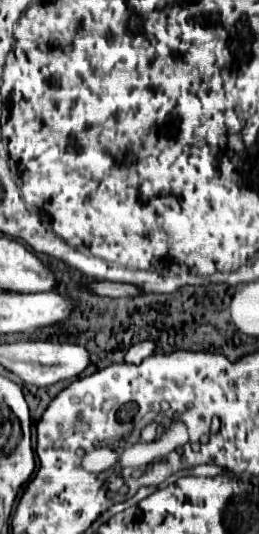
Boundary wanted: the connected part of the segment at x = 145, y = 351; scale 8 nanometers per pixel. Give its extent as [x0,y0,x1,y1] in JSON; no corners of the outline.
[126,339,156,365]

